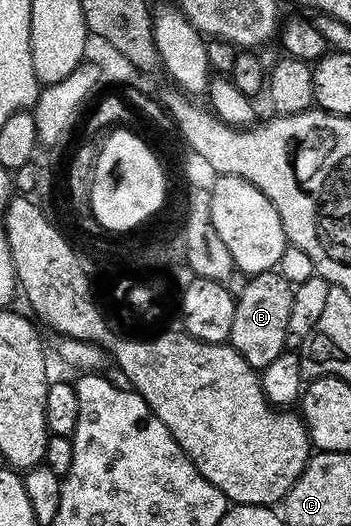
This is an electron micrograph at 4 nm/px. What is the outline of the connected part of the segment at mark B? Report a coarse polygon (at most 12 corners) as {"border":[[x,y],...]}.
{"border":[[250,275],[229,344],[257,372],[288,349],[293,284]]}

